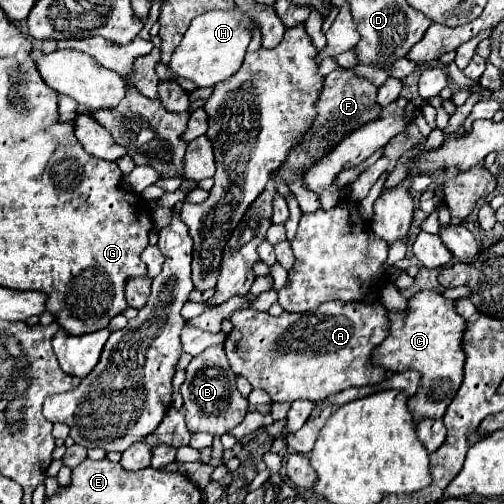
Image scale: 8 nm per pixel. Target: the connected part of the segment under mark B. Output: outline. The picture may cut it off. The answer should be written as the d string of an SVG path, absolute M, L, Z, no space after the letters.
M223 345L207 347L203 353L195 355L187 367L185 383L181 385L181 395L185 401L185 421L189 431L205 431L211 435L223 435L235 425L239 425L247 413L247 399L239 395L235 387L237 375L231 371Z

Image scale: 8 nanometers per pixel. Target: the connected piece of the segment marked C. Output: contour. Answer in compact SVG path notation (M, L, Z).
M419 291L409 299L405 311L387 311L389 335L371 353L371 363L383 367L387 373L399 373L415 369L421 373L419 391L409 397L407 407L413 413L415 425L423 419L441 419L447 405L455 397L463 381L463 319L453 307L453 301L443 299L435 291Z

